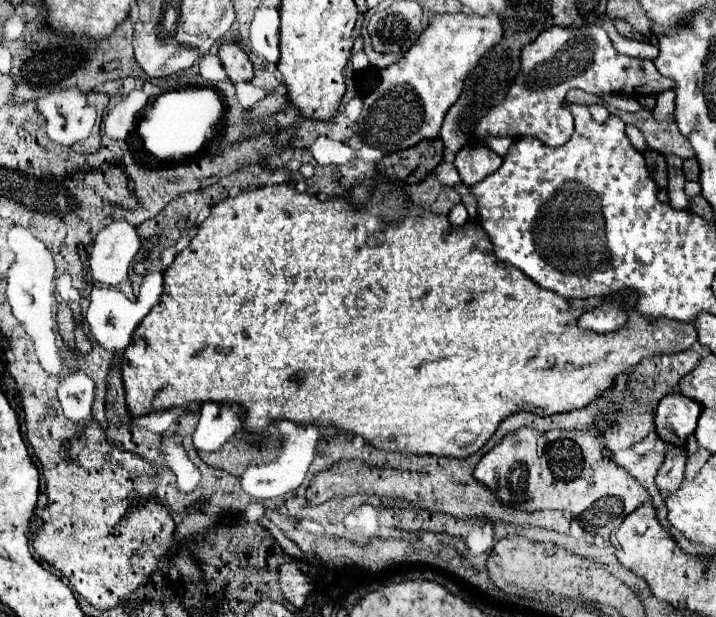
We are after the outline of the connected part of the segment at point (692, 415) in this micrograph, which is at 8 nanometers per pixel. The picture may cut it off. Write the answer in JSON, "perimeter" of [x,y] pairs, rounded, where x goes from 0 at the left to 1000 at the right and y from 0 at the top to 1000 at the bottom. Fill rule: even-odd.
{"perimeter":[[[927,642],[916,665],[916,700],[936,720],[955,720],[972,697],[978,668],[978,655],[972,655],[972,648],[961,648],[961,642]]]}

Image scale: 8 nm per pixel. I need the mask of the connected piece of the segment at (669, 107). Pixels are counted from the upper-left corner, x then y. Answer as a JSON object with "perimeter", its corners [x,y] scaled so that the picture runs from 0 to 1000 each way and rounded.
{"perimeter":[[[940,146],[923,149],[916,157],[912,185],[916,194],[926,198],[940,191],[943,177],[943,151]]]}

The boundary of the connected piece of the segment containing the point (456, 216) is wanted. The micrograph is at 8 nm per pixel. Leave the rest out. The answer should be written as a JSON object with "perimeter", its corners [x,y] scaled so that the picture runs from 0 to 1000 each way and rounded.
{"perimeter":[[[645,327],[634,331],[631,340],[628,340],[628,347],[626,347],[626,353],[628,353],[628,360],[631,360],[634,366],[645,366],[645,363],[654,357],[654,344],[651,344],[648,331],[645,331]]]}

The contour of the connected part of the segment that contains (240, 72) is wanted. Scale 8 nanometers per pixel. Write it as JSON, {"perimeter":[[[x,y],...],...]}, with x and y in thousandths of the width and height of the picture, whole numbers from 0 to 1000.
{"perimeter":[[[310,68],[304,88],[310,94],[316,117],[318,117],[318,126],[327,136],[352,130],[352,123],[355,123],[352,120],[352,100],[349,100],[346,88],[330,68]]]}

